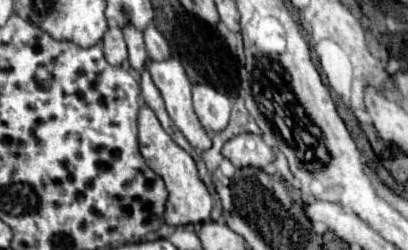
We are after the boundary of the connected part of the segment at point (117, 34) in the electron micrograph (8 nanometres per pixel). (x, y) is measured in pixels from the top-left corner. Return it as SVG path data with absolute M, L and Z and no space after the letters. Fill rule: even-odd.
M111 27L103 37L103 51L105 59L111 65L123 65L127 61L127 45L123 41L123 31L119 27Z

